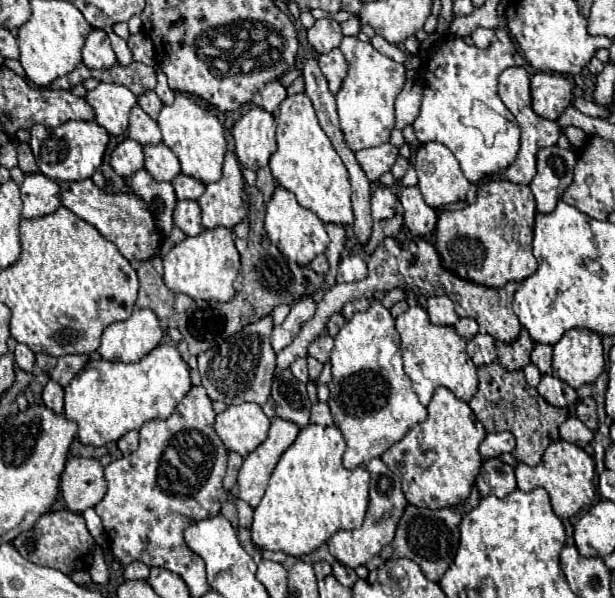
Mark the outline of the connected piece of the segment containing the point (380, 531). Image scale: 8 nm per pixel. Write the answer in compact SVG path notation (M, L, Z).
M373 458L367 464L367 470L371 474L371 486L369 486L369 508L367 508L363 526L355 528L355 530L339 530L327 540L329 552L349 568L365 566L373 556L377 556L381 552L383 546L387 546L393 540L399 518L407 506L407 500L401 492L399 478L389 470L389 466L385 466L385 462L381 458Z

